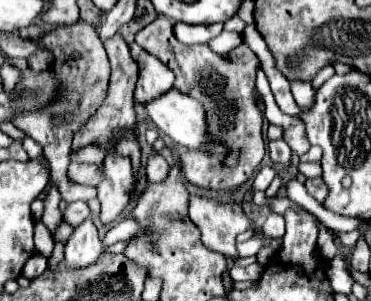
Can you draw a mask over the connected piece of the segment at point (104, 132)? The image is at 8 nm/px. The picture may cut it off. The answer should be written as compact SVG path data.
M115 34L111 40L105 42L105 50L111 62L111 80L109 80L109 90L107 90L107 98L103 102L103 106L97 110L97 114L75 134L73 138L73 152L89 146L89 144L99 144L103 146L115 132L121 132L121 138L113 142L113 148L109 152L113 154L123 154L129 156L133 162L133 188L129 192L131 198L135 198L135 190L137 190L137 174L139 174L139 162L141 162L141 146L139 146L139 138L137 138L137 118L134 111L133 94L137 78L139 78L139 66L137 62L131 58L129 48L125 44L125 40L121 38L121 34Z

